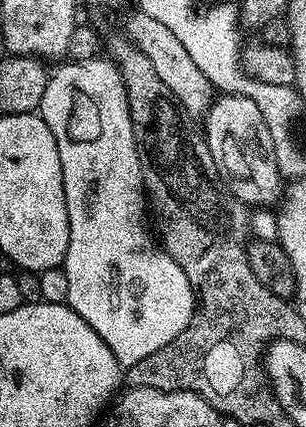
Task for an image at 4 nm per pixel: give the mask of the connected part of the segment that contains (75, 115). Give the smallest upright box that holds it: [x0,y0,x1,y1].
[37,54,197,369]

